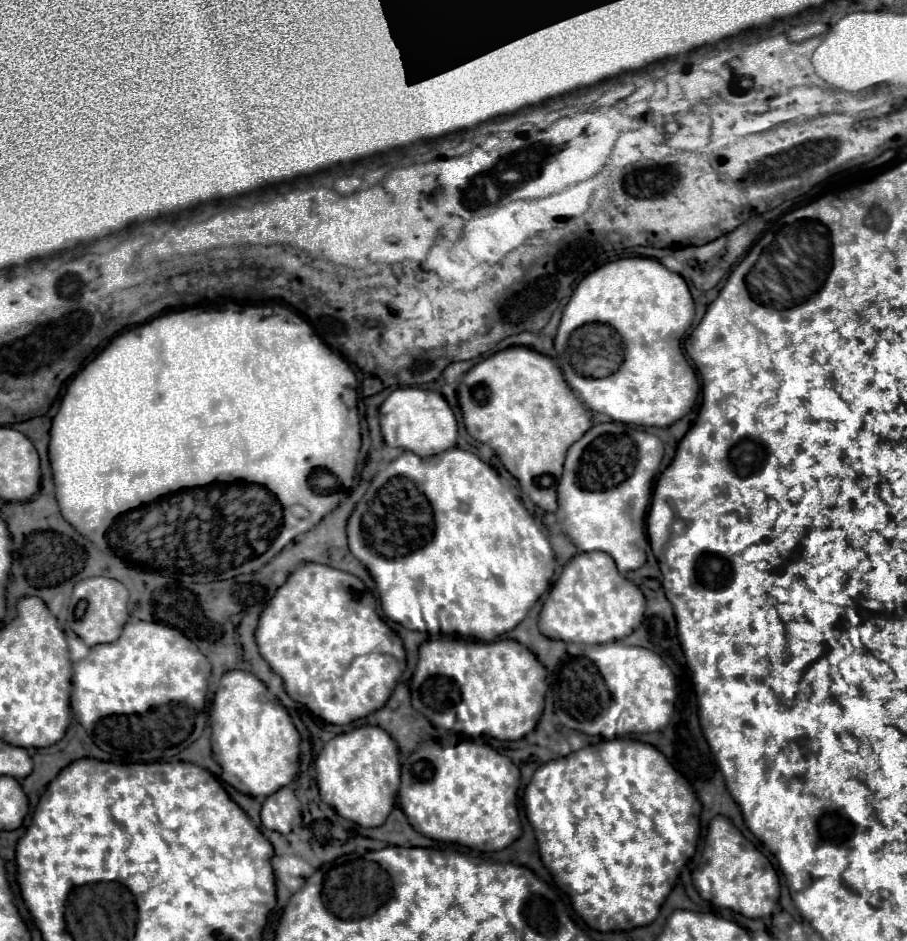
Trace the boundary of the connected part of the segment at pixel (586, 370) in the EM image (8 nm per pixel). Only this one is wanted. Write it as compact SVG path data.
M621 258L593 270L571 294L555 336L557 362L565 382L587 408L615 422L671 426L693 408L699 394L697 376L681 350L681 340L693 322L693 314L695 306L685 280L653 258Z

